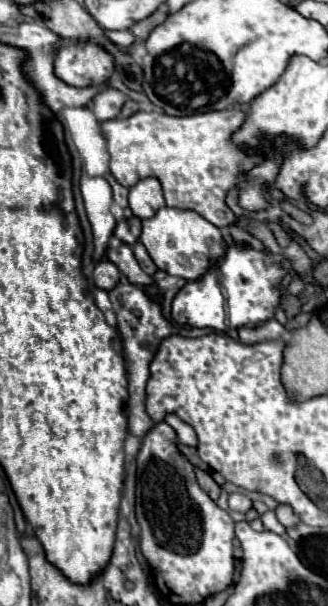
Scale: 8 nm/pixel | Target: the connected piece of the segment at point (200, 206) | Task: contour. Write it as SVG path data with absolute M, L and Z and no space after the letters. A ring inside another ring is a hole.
M140 110L130 118L102 122L102 134L110 154L110 172L128 188L142 178L158 178L164 188L166 206L194 210L218 228L228 226L234 222L234 214L226 208L224 196L240 182L242 172L256 162L230 140L242 122L244 114L240 110L200 112L180 118Z

